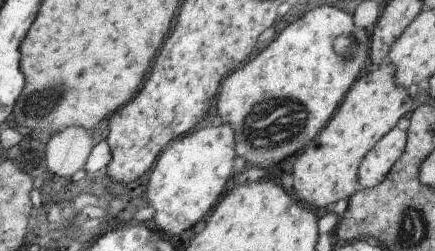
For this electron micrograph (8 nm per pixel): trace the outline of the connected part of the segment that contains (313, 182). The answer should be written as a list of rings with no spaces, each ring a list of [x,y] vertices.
[[[382,63],[371,73],[362,72],[345,92],[325,127],[295,159],[291,167],[291,187],[295,197],[319,209],[327,205],[331,208],[331,203],[338,199],[347,200],[355,193],[359,188],[357,168],[361,159],[407,111],[411,111],[411,98],[408,95],[406,90],[394,84],[390,63]]]

